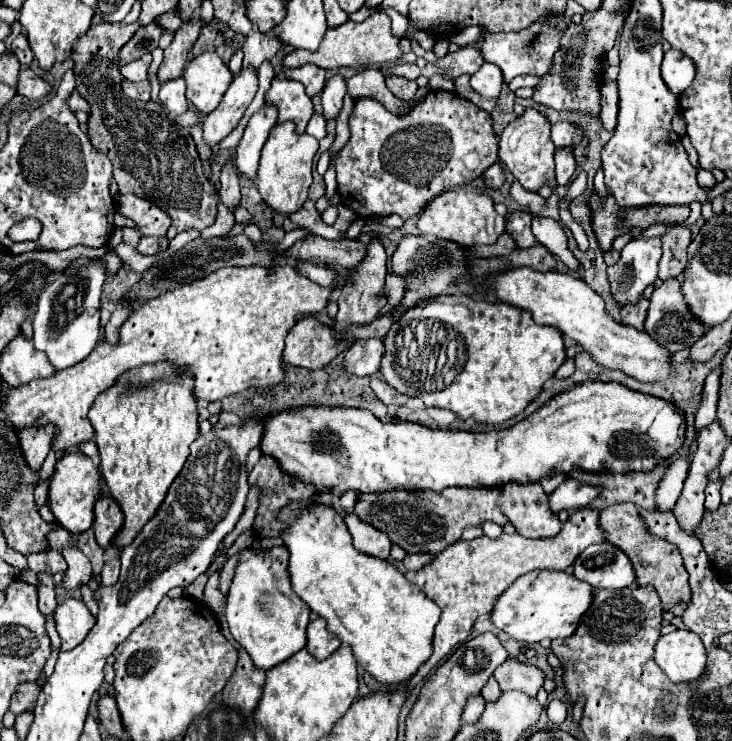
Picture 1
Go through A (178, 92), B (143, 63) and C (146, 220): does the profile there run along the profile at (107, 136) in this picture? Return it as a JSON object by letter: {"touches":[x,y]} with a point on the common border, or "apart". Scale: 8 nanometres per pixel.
{"A":{"touches":[166,110]},"B":{"touches":[120,71]},"C":{"touches":[152,203]}}

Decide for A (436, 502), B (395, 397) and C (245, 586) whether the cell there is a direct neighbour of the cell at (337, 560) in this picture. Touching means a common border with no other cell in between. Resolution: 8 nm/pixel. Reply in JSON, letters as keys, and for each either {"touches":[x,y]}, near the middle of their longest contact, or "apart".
{"A":{"touches":[373,526]},"B":"apart","C":{"touches":[290,582]}}

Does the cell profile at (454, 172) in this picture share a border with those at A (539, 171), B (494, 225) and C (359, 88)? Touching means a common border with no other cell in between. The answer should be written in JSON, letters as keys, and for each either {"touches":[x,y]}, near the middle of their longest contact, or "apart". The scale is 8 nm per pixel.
{"A":{"touches":[497,149]},"B":{"touches":[440,194]},"C":{"touches":[387,108]}}

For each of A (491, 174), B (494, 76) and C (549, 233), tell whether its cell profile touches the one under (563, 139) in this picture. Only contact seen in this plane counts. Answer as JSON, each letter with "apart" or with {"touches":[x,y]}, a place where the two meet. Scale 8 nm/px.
{"A":"apart","B":"apart","C":"apart"}

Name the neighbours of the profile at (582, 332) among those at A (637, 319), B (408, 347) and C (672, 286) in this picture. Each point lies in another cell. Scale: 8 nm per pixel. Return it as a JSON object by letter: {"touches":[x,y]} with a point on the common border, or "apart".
{"A":{"touches":[631,326]},"B":{"touches":[532,317]},"C":{"touches":[657,341]}}

